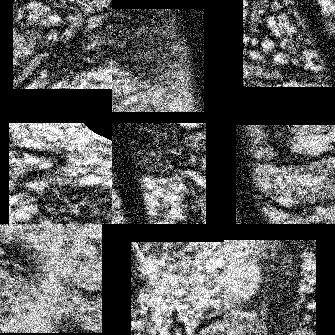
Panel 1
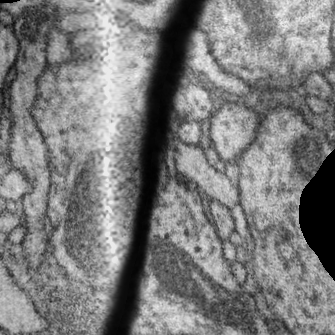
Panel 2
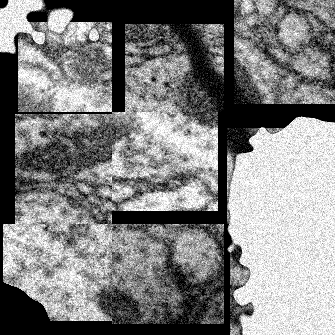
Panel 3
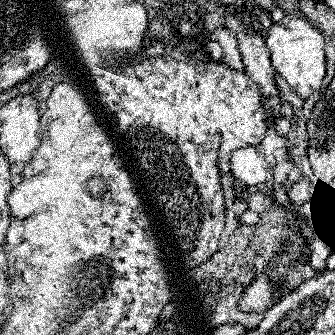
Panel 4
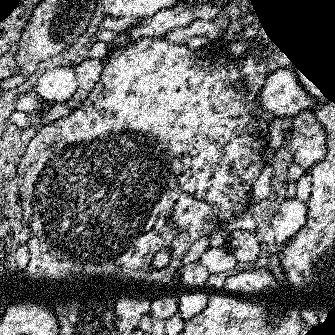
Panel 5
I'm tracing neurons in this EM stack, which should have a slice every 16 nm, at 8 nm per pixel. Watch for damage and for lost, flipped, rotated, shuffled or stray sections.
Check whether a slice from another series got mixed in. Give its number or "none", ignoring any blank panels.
1

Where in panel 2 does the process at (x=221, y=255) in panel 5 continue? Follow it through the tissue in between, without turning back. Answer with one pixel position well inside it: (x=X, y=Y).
(x=190, y=132)

